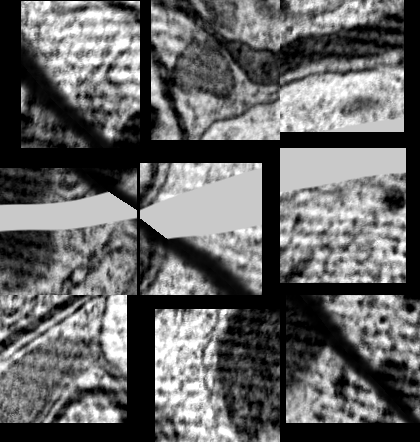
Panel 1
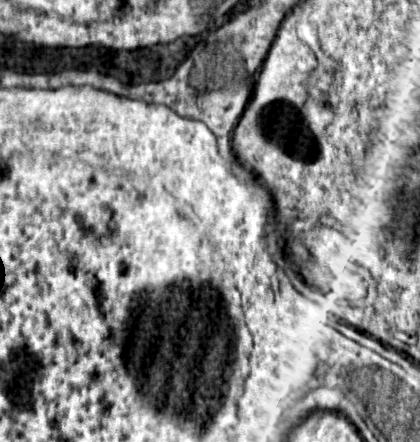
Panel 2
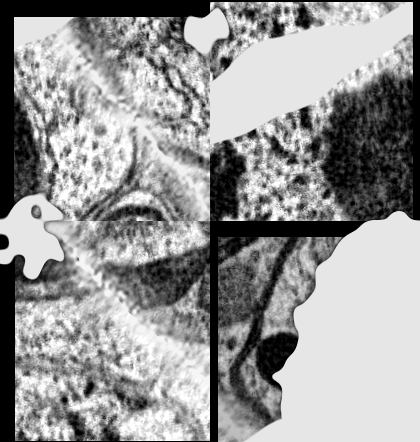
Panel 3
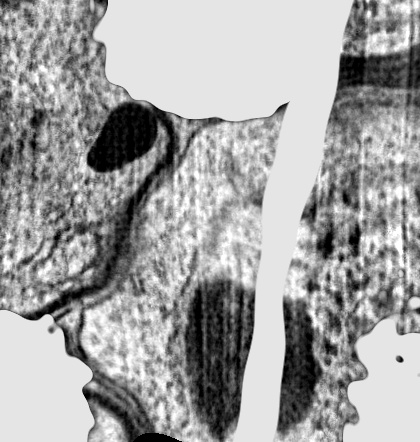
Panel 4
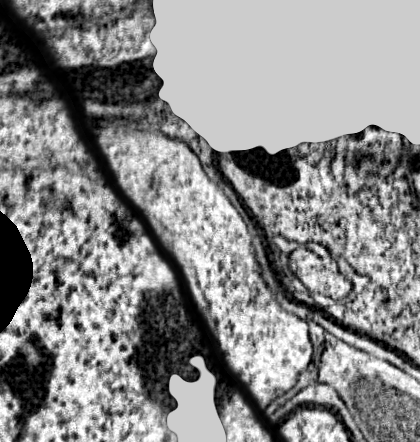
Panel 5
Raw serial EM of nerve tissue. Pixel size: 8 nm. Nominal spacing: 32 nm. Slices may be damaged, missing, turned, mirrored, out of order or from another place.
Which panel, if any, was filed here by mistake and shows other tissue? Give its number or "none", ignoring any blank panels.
none

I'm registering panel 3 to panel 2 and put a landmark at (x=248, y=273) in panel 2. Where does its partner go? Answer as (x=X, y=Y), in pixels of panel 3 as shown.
(x=49, y=89)

